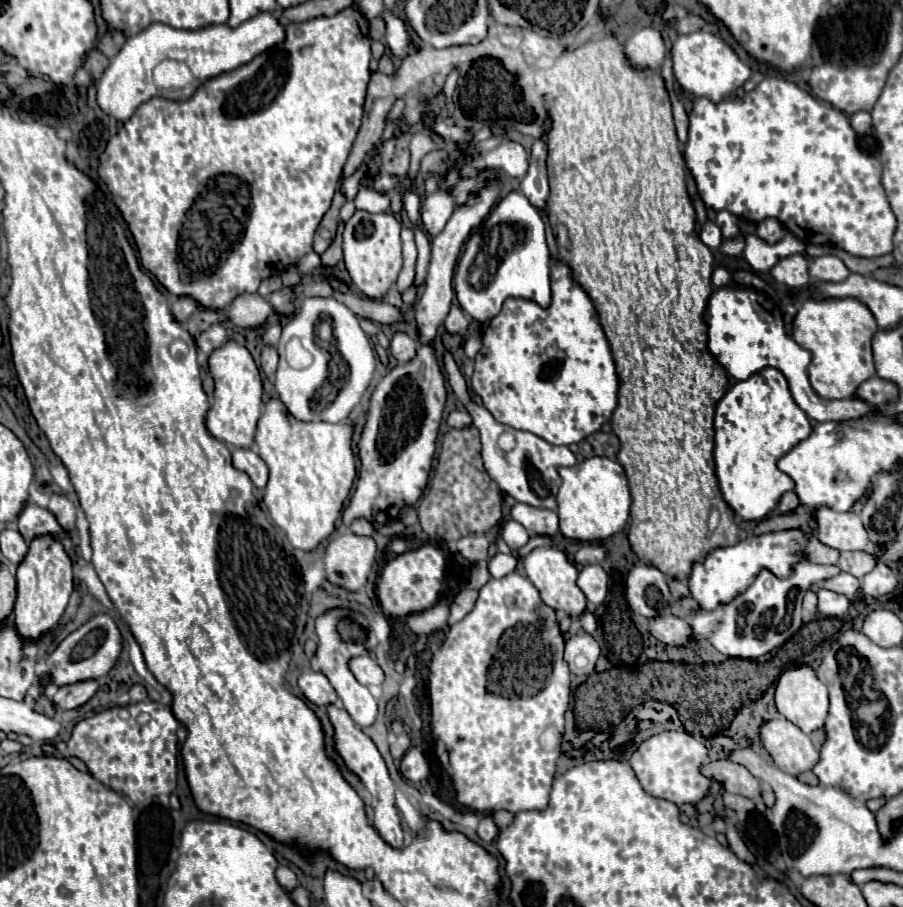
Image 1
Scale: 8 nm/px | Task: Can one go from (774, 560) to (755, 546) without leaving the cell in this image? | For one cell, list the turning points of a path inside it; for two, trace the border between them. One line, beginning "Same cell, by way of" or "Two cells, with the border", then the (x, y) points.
Same cell, by way of (773, 562), (757, 556)

